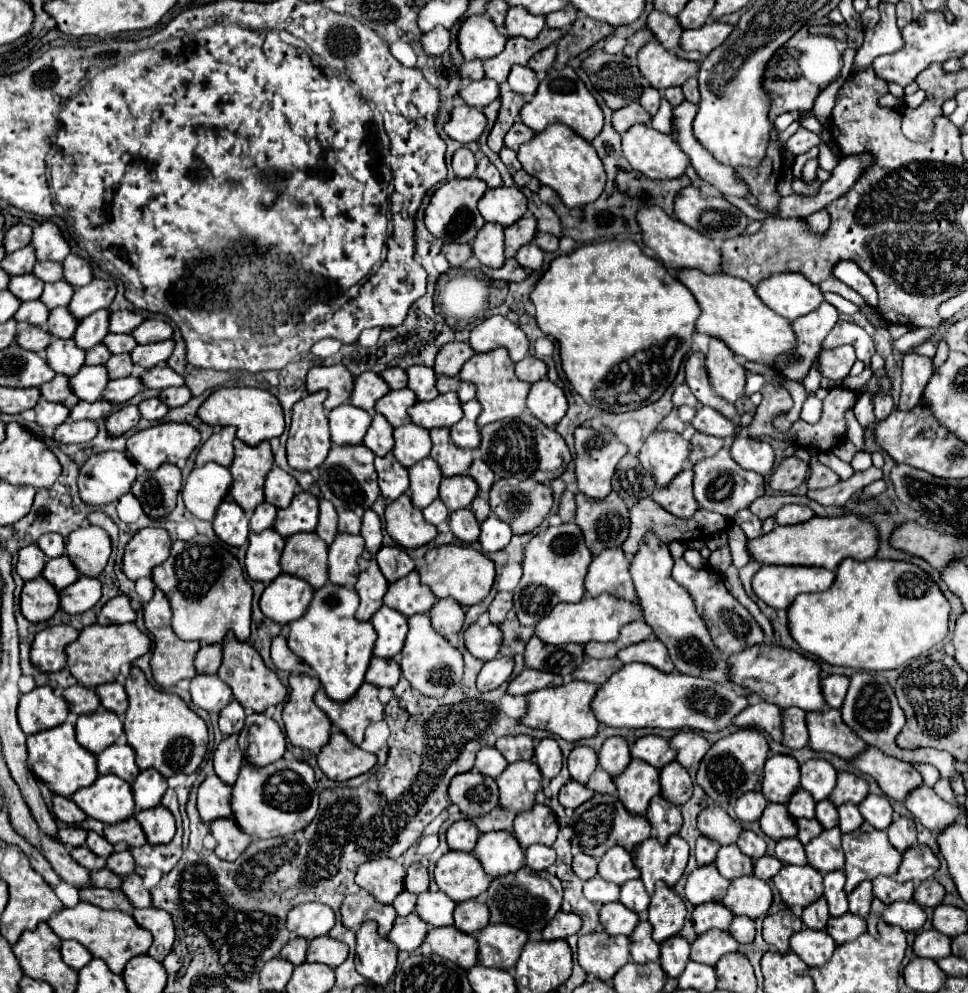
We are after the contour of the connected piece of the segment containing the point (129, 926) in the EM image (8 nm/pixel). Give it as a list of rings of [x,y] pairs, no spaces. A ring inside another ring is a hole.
[[[78,902],[78,906],[74,908],[62,908],[54,918],[48,920],[48,926],[62,940],[80,942],[94,958],[102,958],[116,974],[122,974],[128,960],[132,960],[134,956],[144,956],[152,944],[152,936],[144,928],[140,928],[130,914],[124,914],[120,910],[102,910],[88,902]]]

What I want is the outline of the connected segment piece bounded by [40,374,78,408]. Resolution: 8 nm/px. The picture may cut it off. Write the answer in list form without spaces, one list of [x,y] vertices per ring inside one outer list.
[[[54,376],[48,384],[42,384],[40,386],[40,392],[42,392],[42,396],[46,398],[46,400],[50,400],[50,402],[60,402],[60,404],[64,404],[64,406],[68,406],[68,408],[72,408],[72,406],[76,406],[78,404],[78,398],[74,396],[74,392],[68,388],[68,376]]]

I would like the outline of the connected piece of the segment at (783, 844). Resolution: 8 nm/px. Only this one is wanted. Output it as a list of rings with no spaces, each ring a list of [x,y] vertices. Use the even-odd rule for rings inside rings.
[[[798,838],[778,840],[778,844],[776,844],[776,858],[782,864],[798,864],[798,866],[806,864],[806,852],[804,852],[804,846],[800,844]]]

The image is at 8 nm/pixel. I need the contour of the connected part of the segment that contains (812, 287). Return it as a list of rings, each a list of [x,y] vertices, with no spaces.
[[[782,272],[764,278],[756,286],[756,294],[764,304],[788,320],[816,310],[824,300],[820,286],[806,280],[800,272]]]

